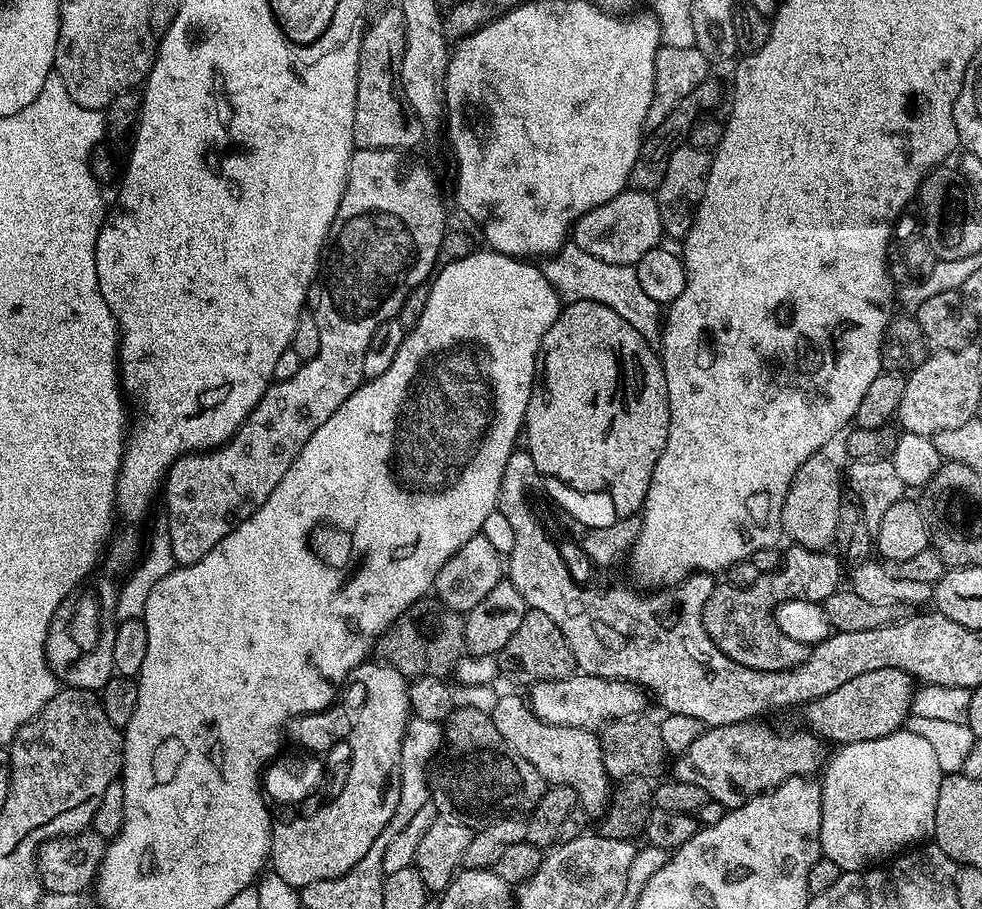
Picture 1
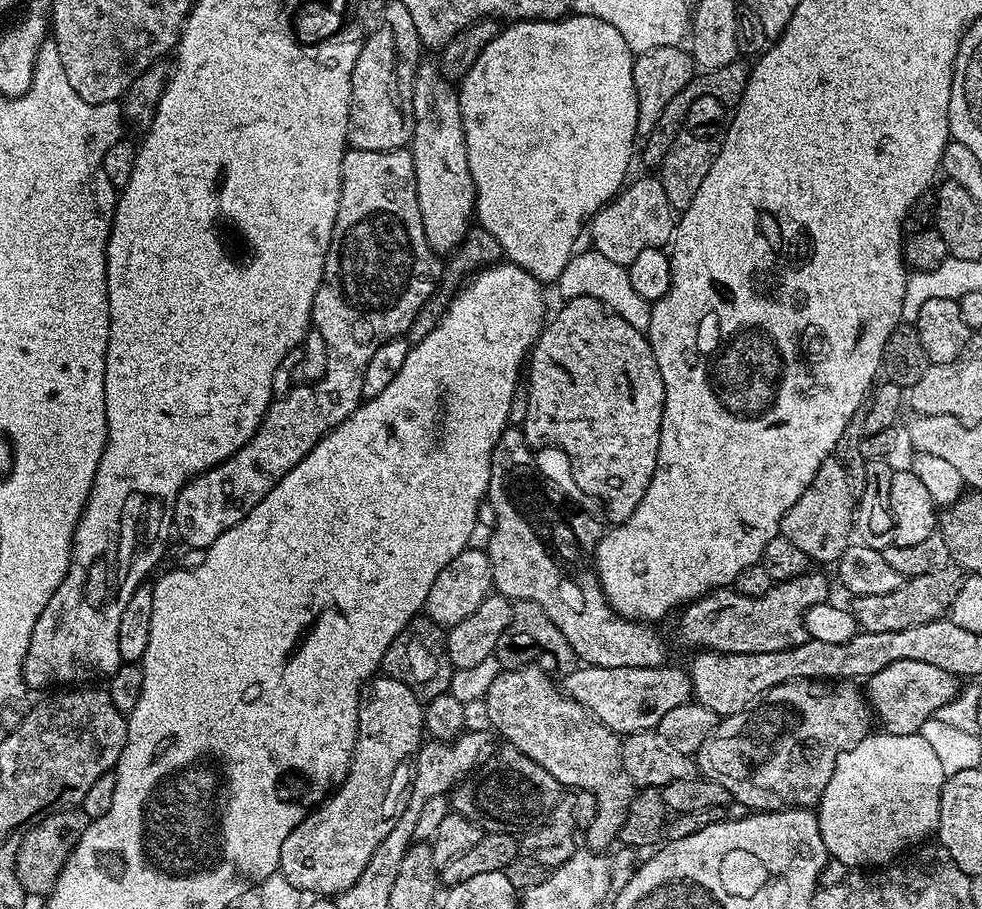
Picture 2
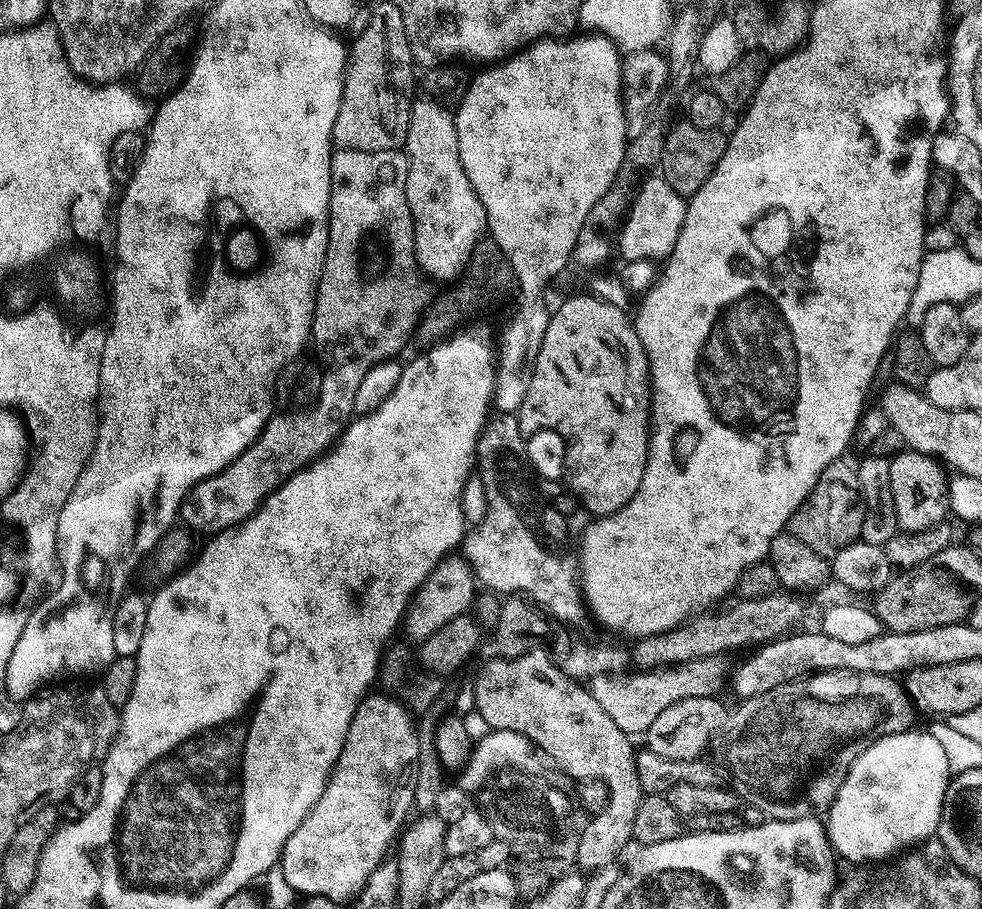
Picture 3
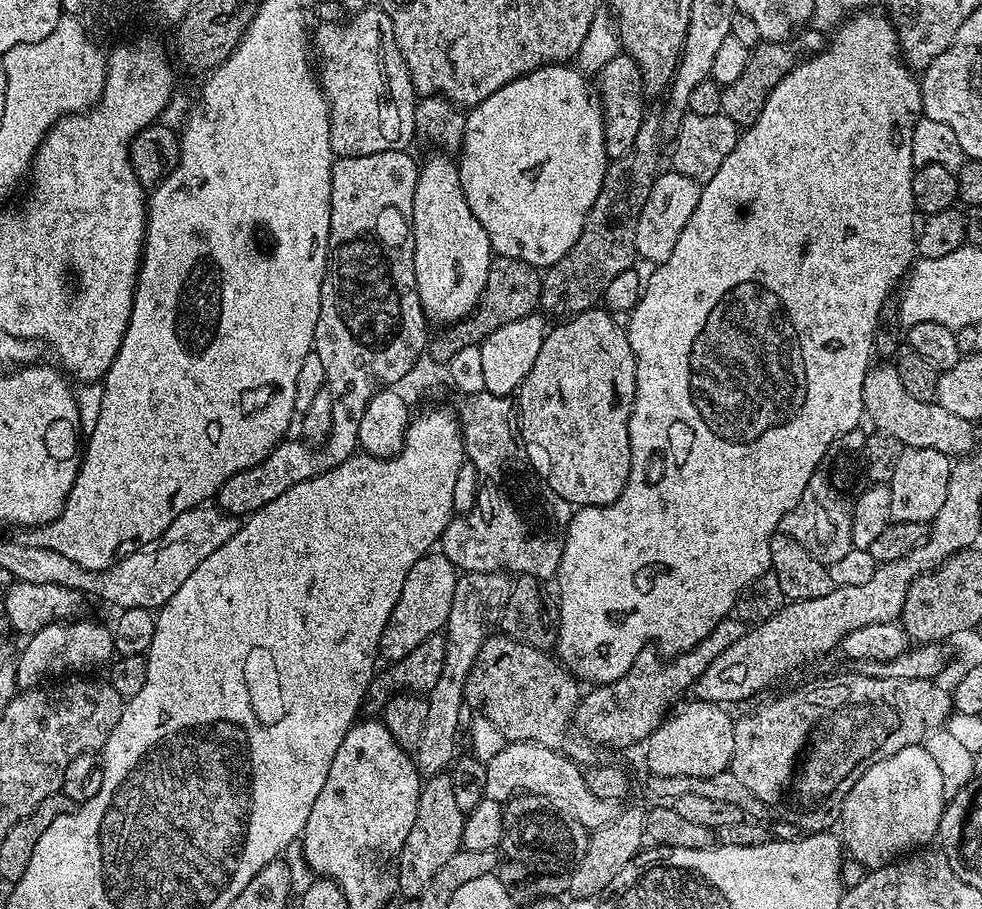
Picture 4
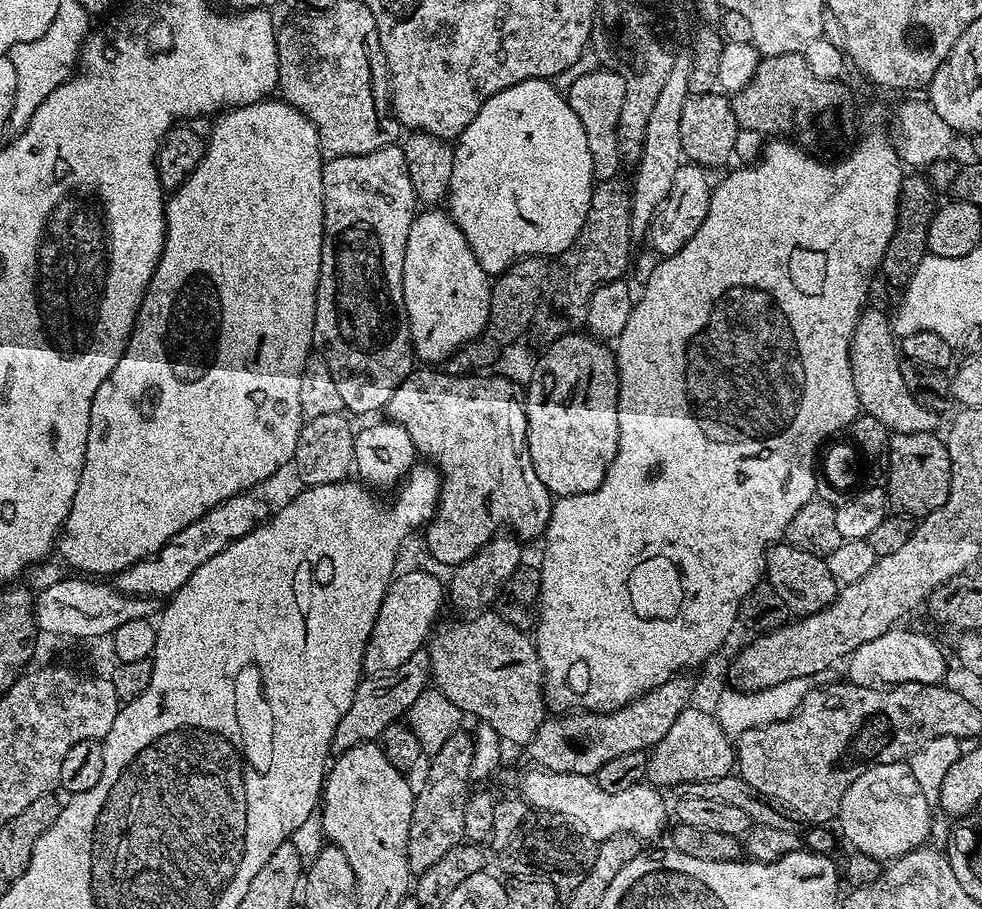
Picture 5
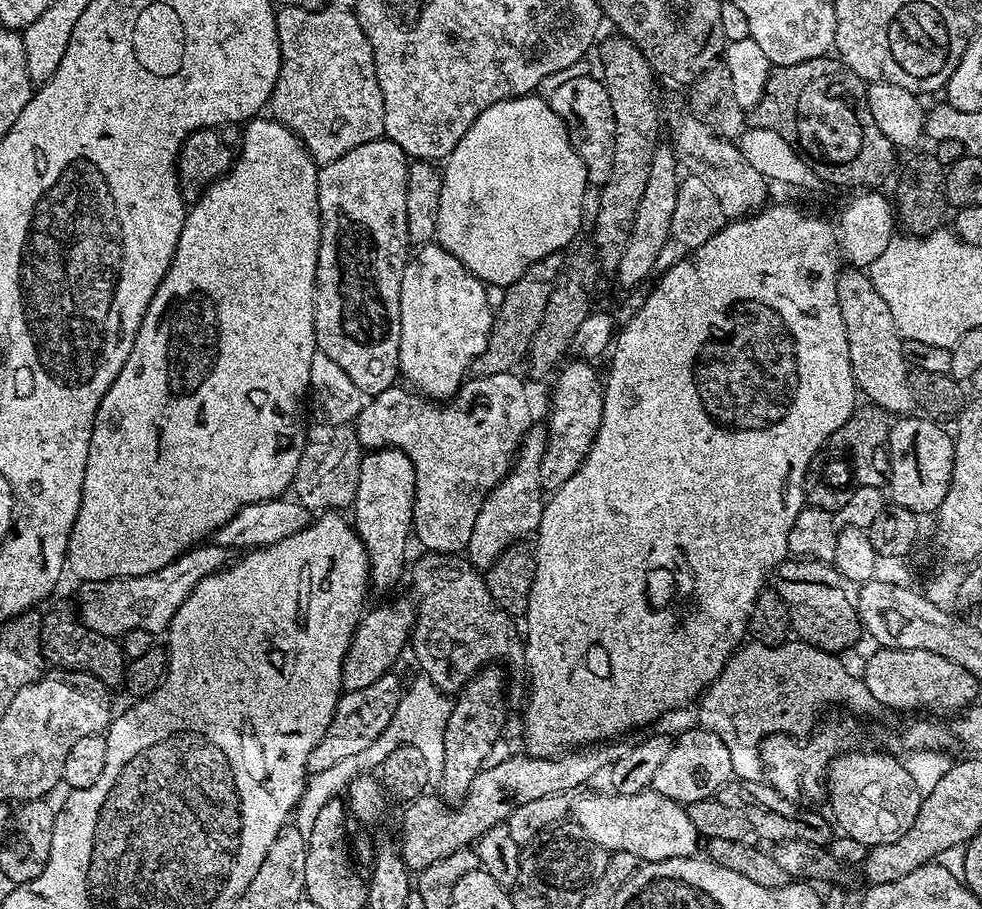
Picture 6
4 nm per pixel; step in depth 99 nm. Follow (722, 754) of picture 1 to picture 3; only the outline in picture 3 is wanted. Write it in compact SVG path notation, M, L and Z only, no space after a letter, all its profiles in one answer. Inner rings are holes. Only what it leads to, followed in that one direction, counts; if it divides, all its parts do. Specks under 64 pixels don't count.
M843 668L842 670L834 670L833 672L817 672L809 674L791 684L783 684L774 690L766 690L766 694L758 694L757 696L747 697L743 701L744 704L736 713L731 713L730 724L732 720L732 729L729 730L728 736L728 768L732 771L731 787L737 796L745 805L749 804L752 808L757 808L761 812L761 817L769 820L801 820L802 818L810 818L814 814L827 813L828 807L834 802L834 798L838 794L838 790L842 786L842 782L846 778L846 774L850 770L850 766L858 757L863 754L875 740L881 740L883 736L894 736L899 732L907 732L913 727L912 712L914 713L914 705L912 697L908 695L905 685L899 684L899 679L891 676L881 677L882 695L878 692L866 690L867 677L863 672L851 672Z

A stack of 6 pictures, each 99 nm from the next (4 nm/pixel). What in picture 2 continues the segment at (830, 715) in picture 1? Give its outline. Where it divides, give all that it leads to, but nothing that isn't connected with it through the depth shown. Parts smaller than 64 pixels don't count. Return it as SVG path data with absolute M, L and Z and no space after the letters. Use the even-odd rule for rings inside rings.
M899 660L867 677L866 694L875 719L885 724L889 735L911 736L919 733L921 724L933 713L961 695L960 682L959 675L942 670L942 666L930 666L930 662L921 660Z

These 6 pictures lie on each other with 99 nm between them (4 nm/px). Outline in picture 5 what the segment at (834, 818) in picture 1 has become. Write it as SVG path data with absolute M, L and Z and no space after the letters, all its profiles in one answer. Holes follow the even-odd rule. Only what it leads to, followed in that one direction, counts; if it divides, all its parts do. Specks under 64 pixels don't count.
M907 763L874 766L844 791L838 825L840 824L845 838L853 844L851 847L855 851L870 854L881 862L891 862L899 856L905 856L907 852L913 852L927 841L924 839L932 828L932 808L928 804L931 804L930 797L922 794L922 786L918 786L918 782L914 780L912 769Z

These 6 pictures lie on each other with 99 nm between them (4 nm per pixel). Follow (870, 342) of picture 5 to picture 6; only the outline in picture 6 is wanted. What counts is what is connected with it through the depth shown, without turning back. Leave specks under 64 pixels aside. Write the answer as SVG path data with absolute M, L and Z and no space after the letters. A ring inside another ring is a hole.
M845 267L836 279L838 306L846 326L846 342L850 346L852 373L863 399L876 404L889 414L913 411L910 365L904 358L904 340L895 325L894 316L882 295L875 289L867 271Z

